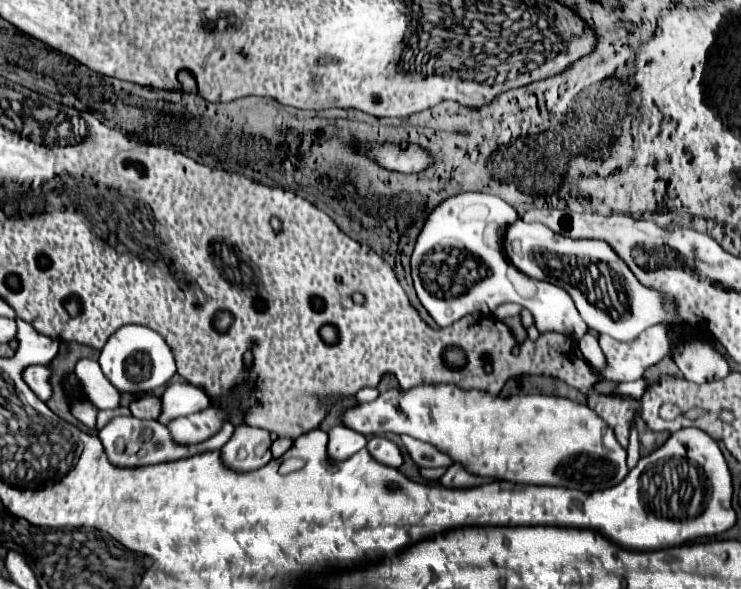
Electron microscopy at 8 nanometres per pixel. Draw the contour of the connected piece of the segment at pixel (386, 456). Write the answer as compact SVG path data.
M372 437L372 443L368 445L368 451L378 463L384 463L388 467L400 467L402 465L402 453L400 449L388 441L386 437Z

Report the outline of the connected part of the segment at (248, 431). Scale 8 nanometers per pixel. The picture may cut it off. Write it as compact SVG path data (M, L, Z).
M240 425L222 447L222 461L234 471L254 471L272 459L270 433L260 427Z

